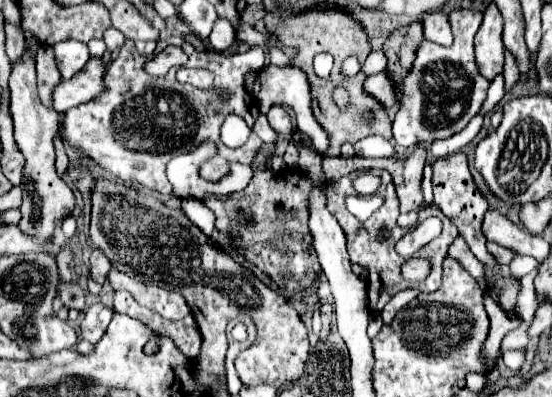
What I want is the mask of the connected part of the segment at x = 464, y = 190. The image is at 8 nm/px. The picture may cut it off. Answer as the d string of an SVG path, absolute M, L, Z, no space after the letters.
M455 153L451 157L443 157L443 159L435 159L433 161L433 203L445 213L445 217L459 229L459 235L467 241L467 245L471 247L473 255L487 265L489 269L495 265L495 259L491 259L491 255L487 255L485 249L485 239L481 233L481 223L483 223L483 215L487 211L487 201L485 197L477 191L473 177L469 173L467 167L467 155L465 153Z

